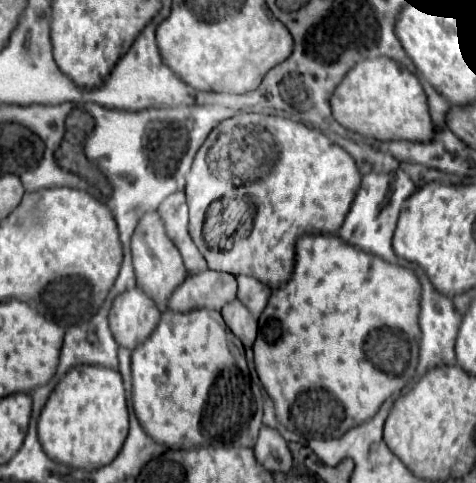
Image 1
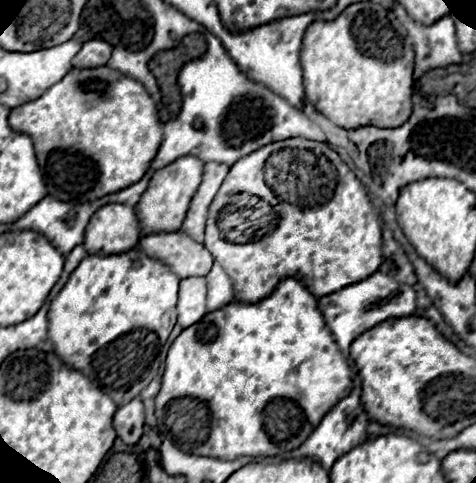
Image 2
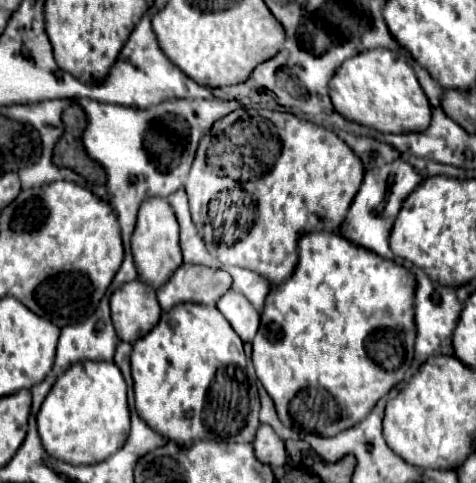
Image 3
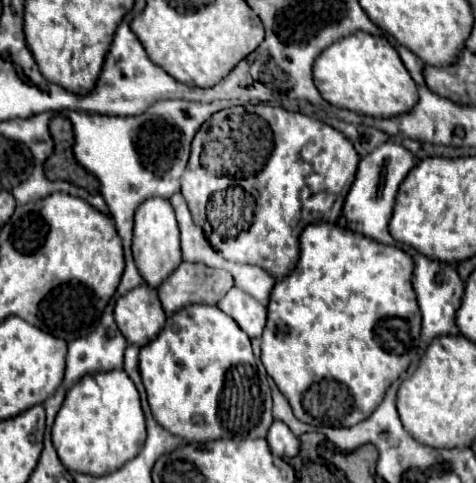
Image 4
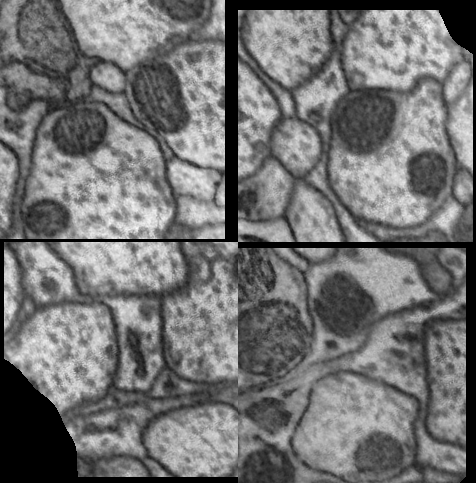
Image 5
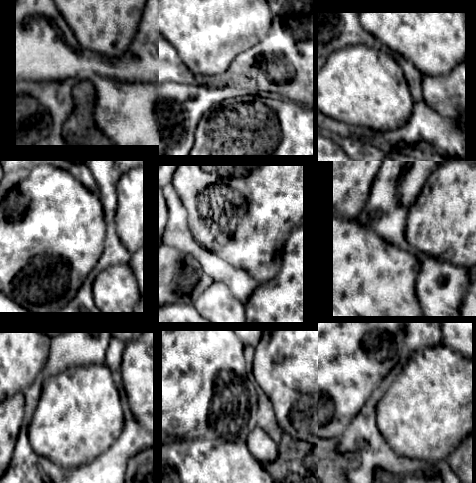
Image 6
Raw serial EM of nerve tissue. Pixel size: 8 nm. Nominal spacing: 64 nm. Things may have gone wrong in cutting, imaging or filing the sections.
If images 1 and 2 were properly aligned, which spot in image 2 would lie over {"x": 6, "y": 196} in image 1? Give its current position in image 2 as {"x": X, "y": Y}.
{"x": 90, "y": 57}

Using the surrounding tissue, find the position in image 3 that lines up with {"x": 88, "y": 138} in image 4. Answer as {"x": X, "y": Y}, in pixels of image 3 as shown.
{"x": 97, "y": 126}

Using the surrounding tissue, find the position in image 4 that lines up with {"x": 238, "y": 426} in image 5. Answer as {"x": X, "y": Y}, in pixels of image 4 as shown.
{"x": 301, "y": 74}

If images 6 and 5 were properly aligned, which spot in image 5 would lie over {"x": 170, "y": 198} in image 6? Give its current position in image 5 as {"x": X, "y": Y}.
{"x": 297, "y": 263}

